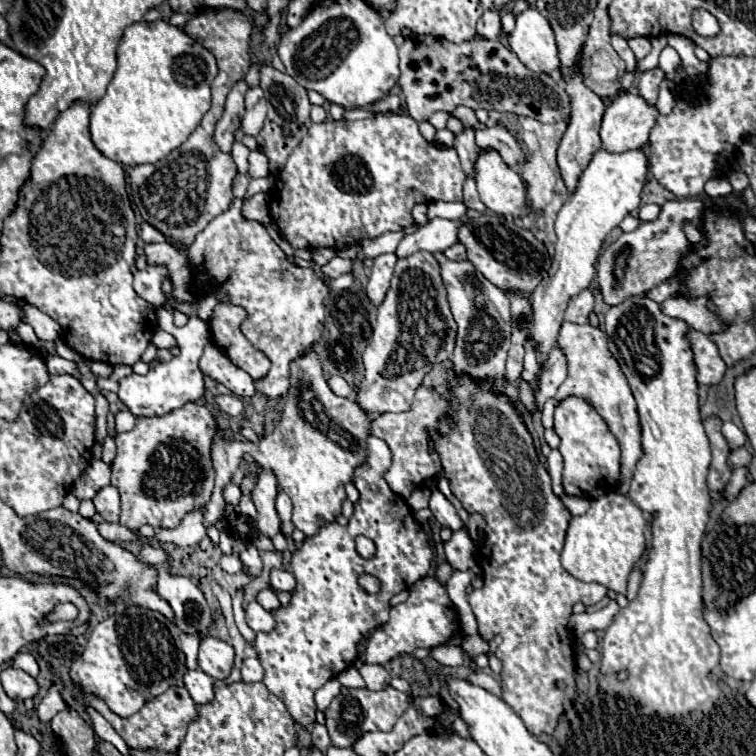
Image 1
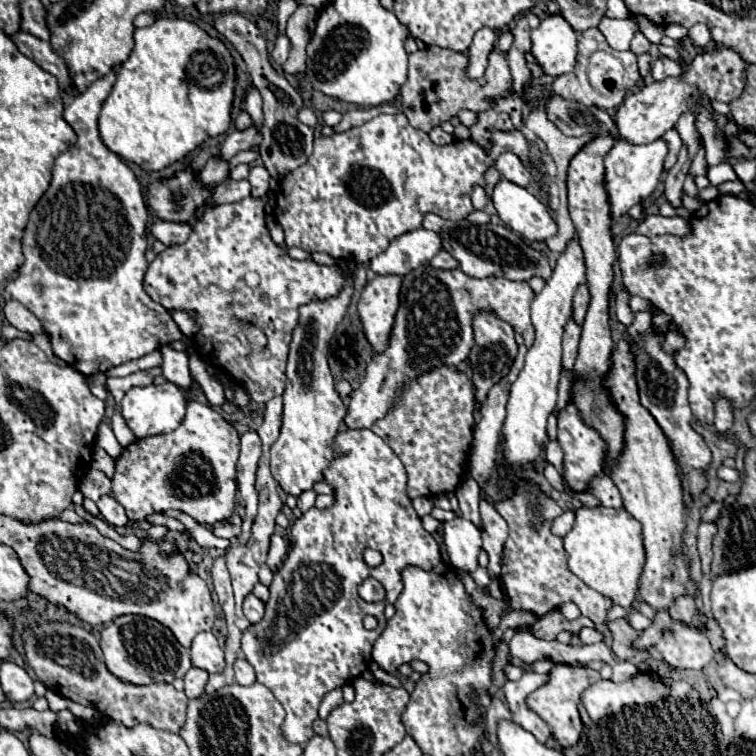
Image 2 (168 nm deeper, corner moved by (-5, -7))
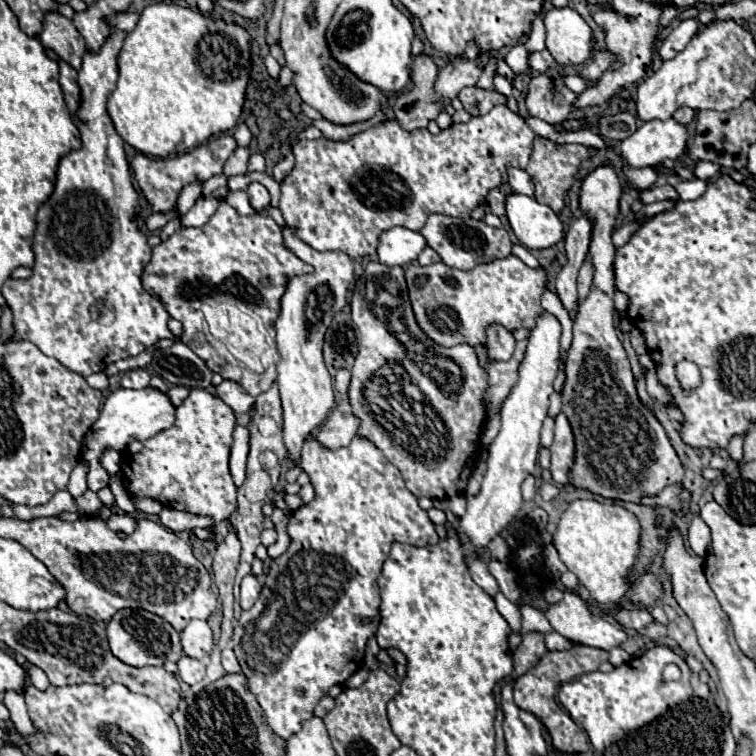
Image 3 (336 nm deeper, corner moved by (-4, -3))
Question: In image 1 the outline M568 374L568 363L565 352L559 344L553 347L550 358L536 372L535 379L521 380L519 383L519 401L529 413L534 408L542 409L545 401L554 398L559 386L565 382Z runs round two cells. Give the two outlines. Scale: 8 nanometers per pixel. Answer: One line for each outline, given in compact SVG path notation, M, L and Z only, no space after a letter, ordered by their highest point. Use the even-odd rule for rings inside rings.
M559 344L553 347L550 358L543 363L539 369L540 378L537 386L538 394L536 394L536 406L543 408L545 401L554 398L559 386L565 382L568 374L568 363L565 352Z
M536 372L535 379L521 380L519 383L519 401L525 406L529 413L534 414L536 408L536 394L538 394L537 386L539 384L540 372Z

